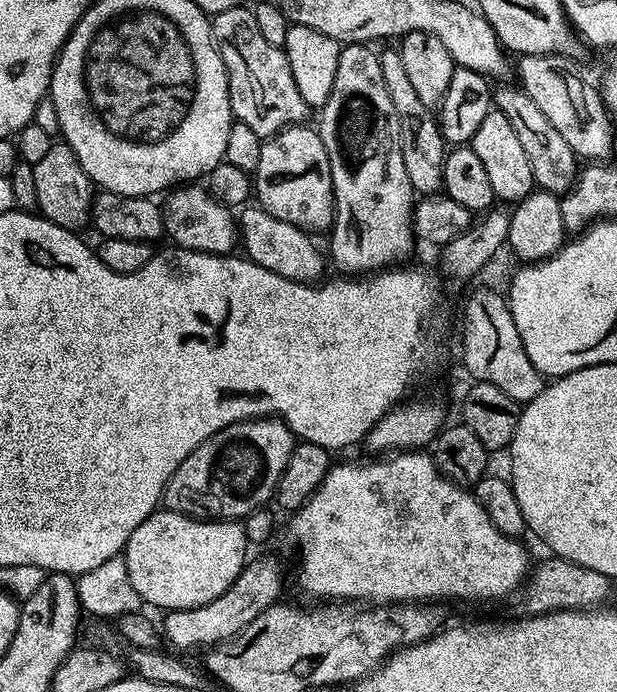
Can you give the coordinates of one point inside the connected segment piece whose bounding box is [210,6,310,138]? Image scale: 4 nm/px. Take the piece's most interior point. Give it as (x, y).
(261, 89)

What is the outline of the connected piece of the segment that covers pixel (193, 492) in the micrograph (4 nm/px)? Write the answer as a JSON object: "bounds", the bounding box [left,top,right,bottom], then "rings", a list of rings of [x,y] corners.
{"bounds":[162,418,298,518],"rings":[[[261,418],[243,420],[237,424],[218,430],[206,442],[202,442],[184,459],[182,466],[174,470],[164,488],[162,504],[167,511],[180,512],[183,516],[193,518],[245,518],[252,512],[263,509],[276,494],[276,483],[282,478],[282,470],[286,470],[286,462],[290,462],[290,454],[295,450],[298,440],[291,428],[279,418]]]}

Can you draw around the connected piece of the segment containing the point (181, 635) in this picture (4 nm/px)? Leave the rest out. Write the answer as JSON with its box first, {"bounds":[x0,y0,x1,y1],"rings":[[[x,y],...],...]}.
{"bounds":[162,556,284,650],"rings":[[[260,556],[249,559],[244,569],[238,574],[238,578],[214,602],[206,602],[197,608],[182,608],[172,610],[162,622],[162,636],[165,641],[173,644],[176,648],[200,648],[207,650],[213,644],[220,644],[239,632],[243,632],[258,614],[262,614],[271,604],[281,599],[280,591],[284,588],[284,568],[272,556]]]}

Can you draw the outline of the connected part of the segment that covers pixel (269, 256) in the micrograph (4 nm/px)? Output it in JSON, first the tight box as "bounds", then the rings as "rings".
{"bounds":[238,206,326,284],"rings":[[[248,206],[239,213],[238,240],[242,248],[244,244],[242,252],[247,259],[274,274],[282,274],[282,278],[310,284],[319,281],[325,275],[323,272],[326,256],[325,253],[324,256],[320,253],[319,246],[312,241],[315,239],[298,226],[282,218],[274,218],[274,214],[270,214],[265,208]]]}

